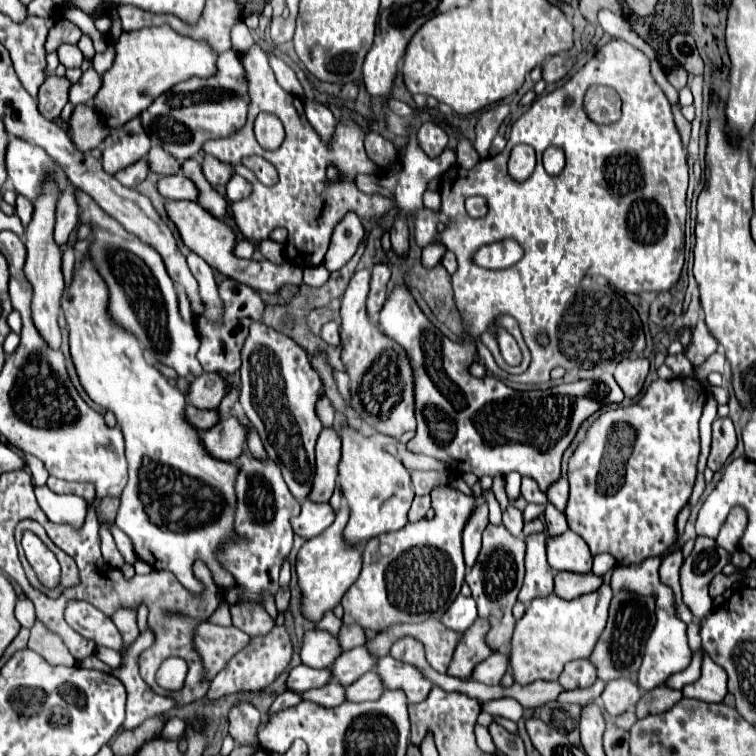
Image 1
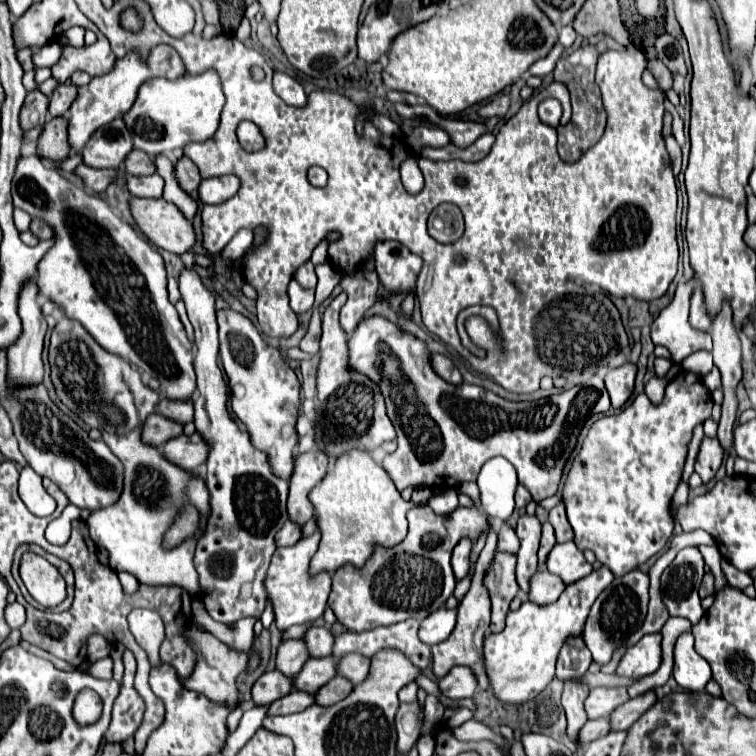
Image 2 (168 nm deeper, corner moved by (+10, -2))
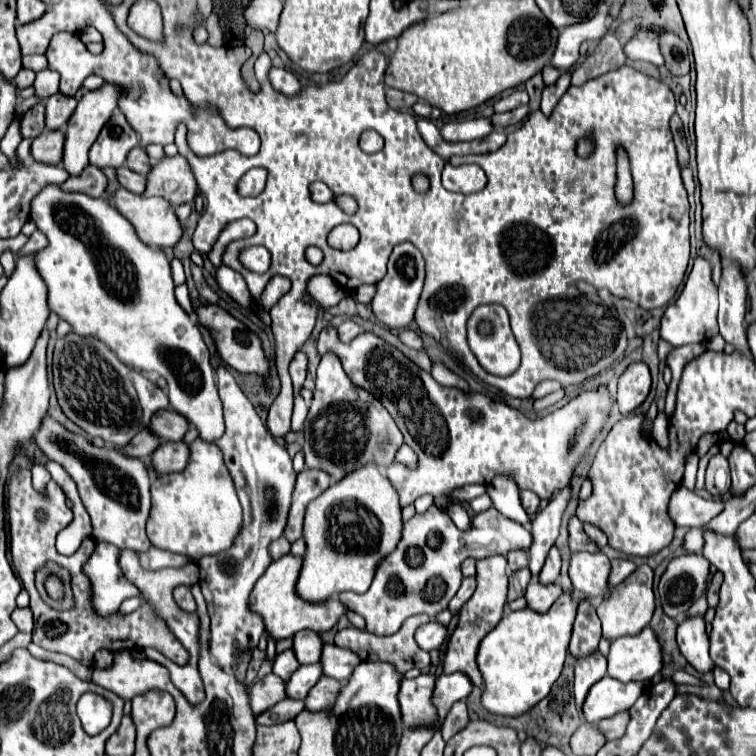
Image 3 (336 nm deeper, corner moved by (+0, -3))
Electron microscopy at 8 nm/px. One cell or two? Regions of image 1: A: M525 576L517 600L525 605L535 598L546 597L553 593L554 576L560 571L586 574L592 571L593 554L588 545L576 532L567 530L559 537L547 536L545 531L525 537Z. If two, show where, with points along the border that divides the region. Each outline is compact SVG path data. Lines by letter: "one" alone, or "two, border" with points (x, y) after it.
A: two, border (547, 536), (547, 564), (555, 572)

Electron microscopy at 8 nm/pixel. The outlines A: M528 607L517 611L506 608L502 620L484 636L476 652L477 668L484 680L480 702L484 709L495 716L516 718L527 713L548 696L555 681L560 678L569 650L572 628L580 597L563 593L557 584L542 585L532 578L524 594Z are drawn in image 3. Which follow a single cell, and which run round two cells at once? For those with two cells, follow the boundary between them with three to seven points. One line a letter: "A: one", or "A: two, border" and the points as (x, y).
A: two, border (563, 594), (544, 612), (537, 612), (527, 607)

